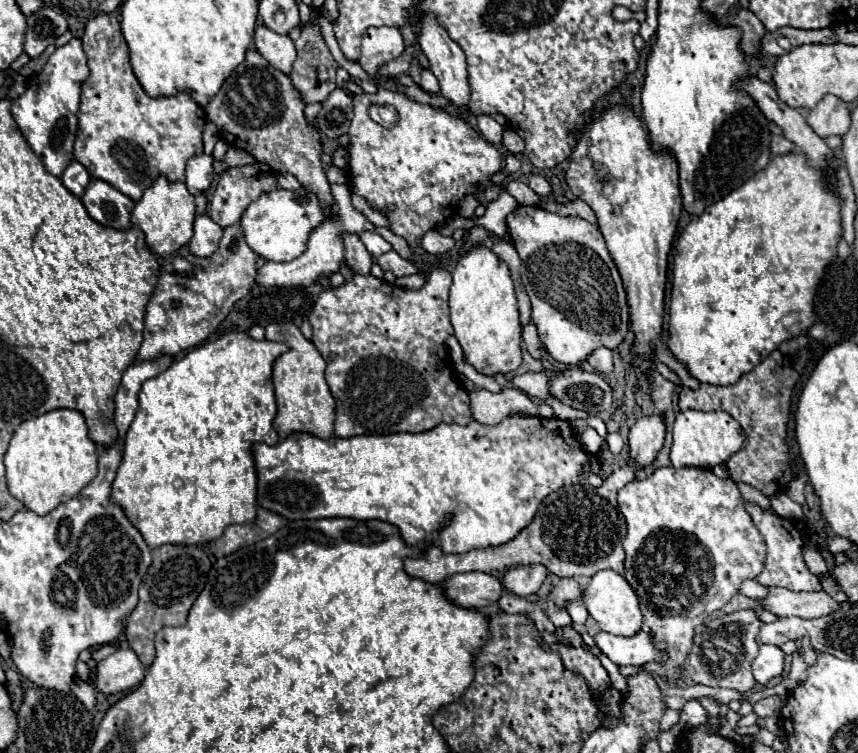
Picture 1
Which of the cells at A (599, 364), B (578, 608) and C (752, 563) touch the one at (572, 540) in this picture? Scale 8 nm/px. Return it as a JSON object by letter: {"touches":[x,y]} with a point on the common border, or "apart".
{"A":"apart","B":"apart","C":{"touches":[625,523]}}

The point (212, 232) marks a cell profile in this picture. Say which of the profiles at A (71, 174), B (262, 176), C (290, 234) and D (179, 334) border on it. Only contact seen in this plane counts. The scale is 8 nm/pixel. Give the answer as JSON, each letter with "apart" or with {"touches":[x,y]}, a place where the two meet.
{"A":"apart","B":{"touches":[214,220]},"C":"apart","D":{"touches":[212,253]}}

